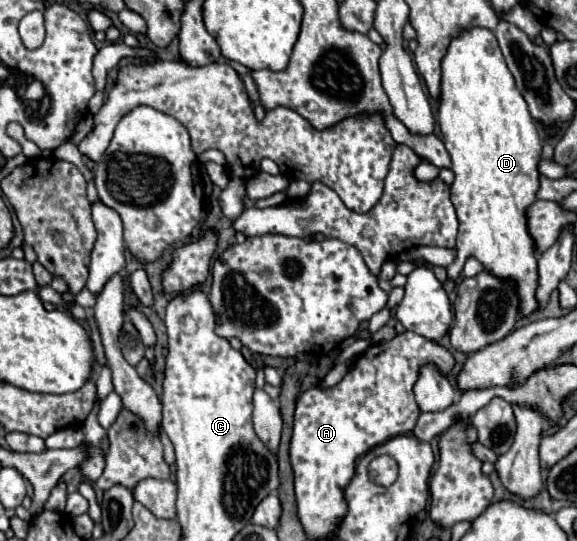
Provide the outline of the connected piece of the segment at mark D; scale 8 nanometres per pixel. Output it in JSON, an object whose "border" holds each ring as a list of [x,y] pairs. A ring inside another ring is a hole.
{"border":[[[466,28],[460,32],[460,36],[452,38],[444,58],[442,58],[442,84],[440,84],[440,108],[438,108],[438,124],[440,124],[440,130],[442,130],[442,140],[446,144],[446,150],[452,158],[452,172],[454,172],[454,184],[452,184],[452,204],[456,208],[456,216],[458,216],[458,222],[460,222],[460,228],[458,228],[458,258],[446,268],[446,282],[442,282],[444,290],[446,292],[452,292],[452,278],[456,280],[462,272],[462,266],[466,262],[468,256],[476,256],[486,270],[490,270],[492,274],[496,274],[498,278],[512,278],[516,280],[516,284],[520,286],[520,310],[524,316],[532,314],[536,310],[536,256],[534,256],[534,242],[528,234],[528,228],[526,228],[526,214],[524,210],[536,200],[536,190],[540,186],[538,182],[538,162],[540,162],[540,154],[542,154],[542,142],[540,142],[540,134],[538,134],[538,126],[534,124],[530,112],[528,112],[528,106],[522,98],[522,94],[518,92],[516,84],[514,84],[514,76],[512,72],[508,70],[506,62],[504,62],[504,56],[500,52],[500,46],[498,46],[498,40],[494,36],[492,30],[486,30],[486,28]]]}

